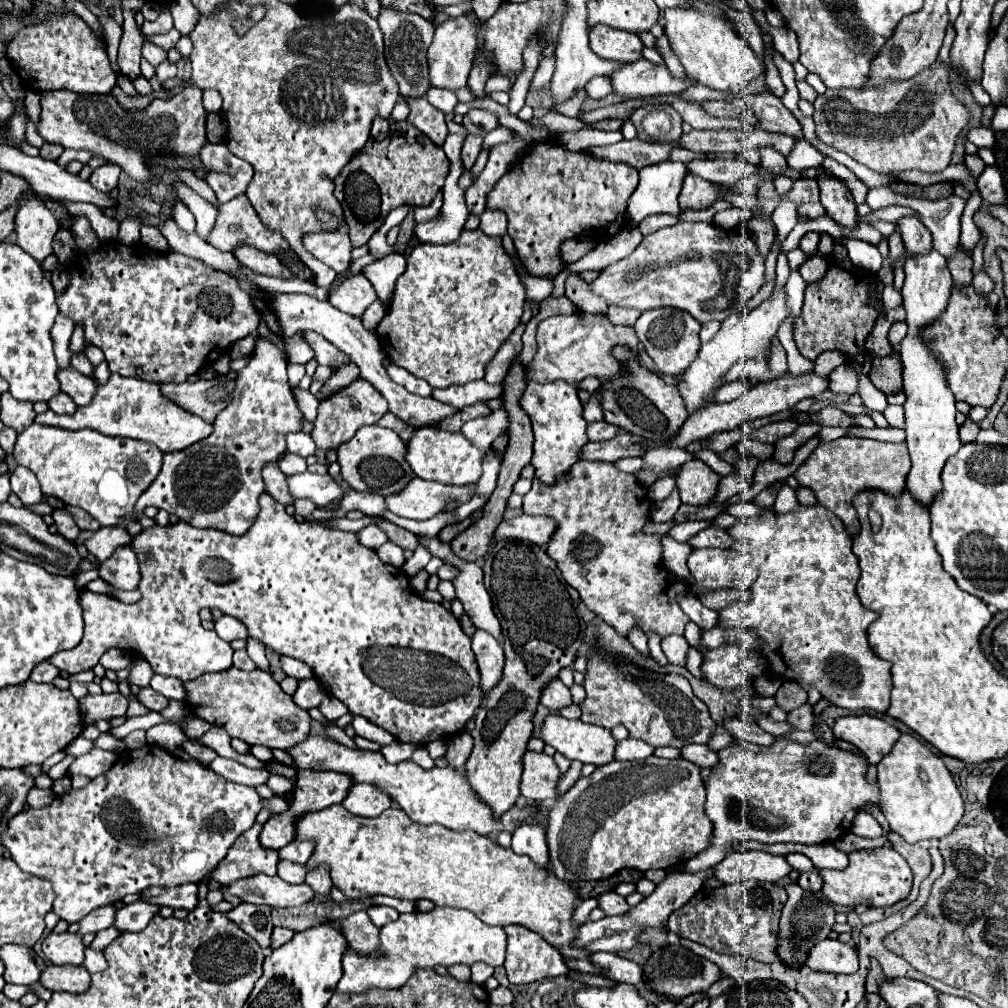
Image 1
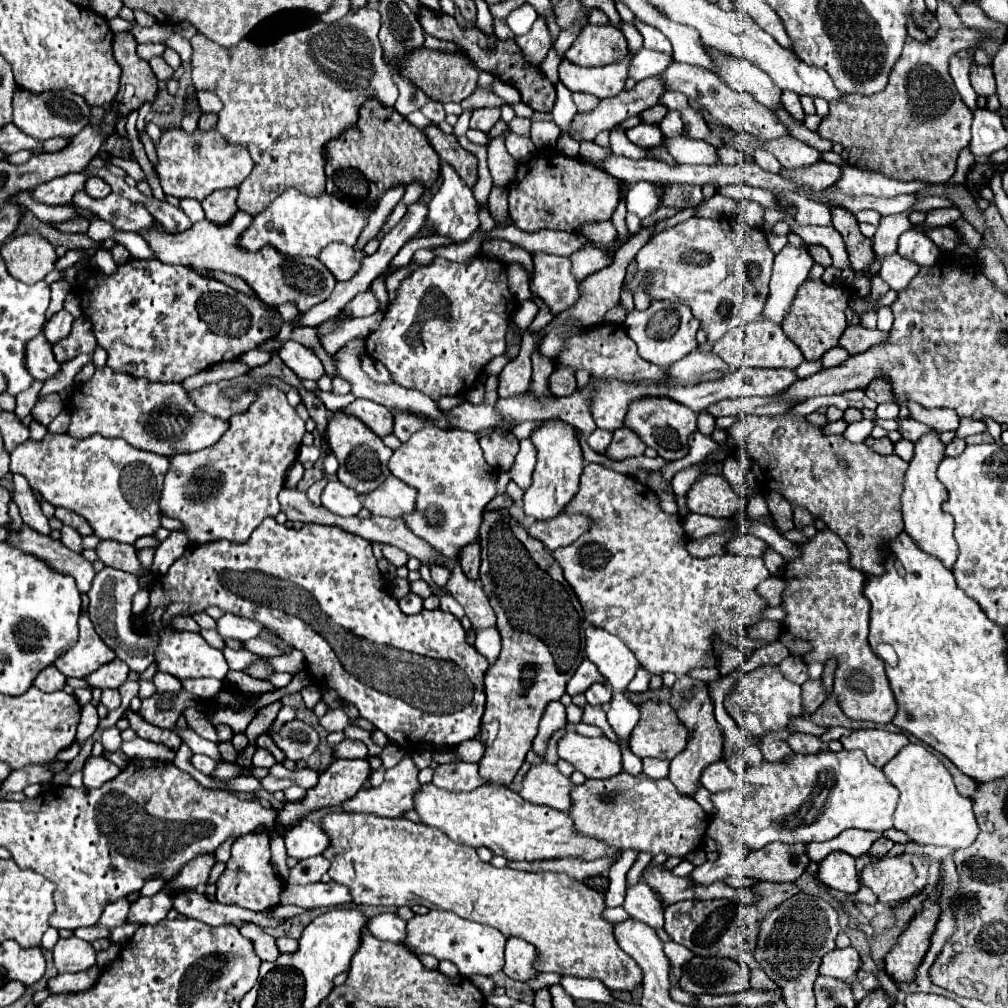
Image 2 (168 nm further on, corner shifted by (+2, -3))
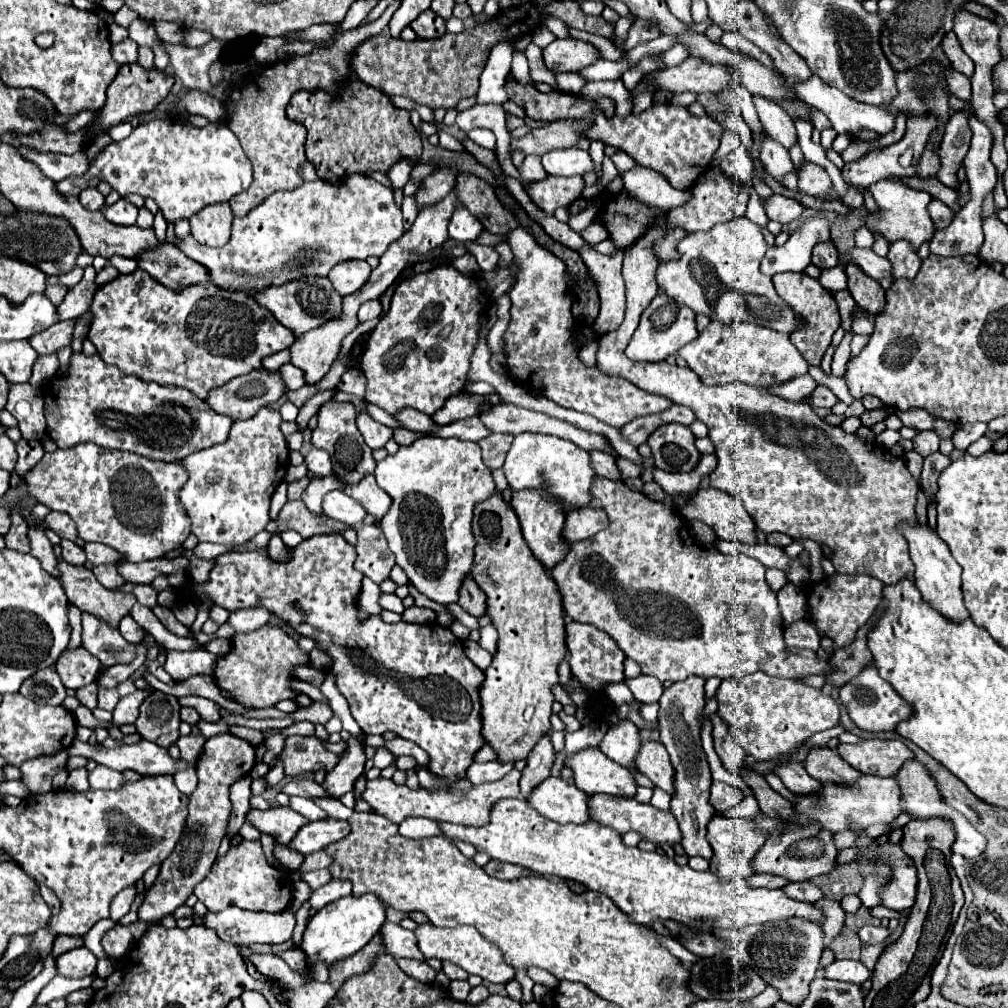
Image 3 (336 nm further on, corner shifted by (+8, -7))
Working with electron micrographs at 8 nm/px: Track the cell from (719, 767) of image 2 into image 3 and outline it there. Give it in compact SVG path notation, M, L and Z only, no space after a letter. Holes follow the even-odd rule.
M718 781L712 783L710 803L712 803L712 807L714 807L716 811L726 813L726 811L730 811L732 807L736 807L742 799L744 799L744 795L742 795L742 791L738 791L736 787L726 785L726 783L718 783Z

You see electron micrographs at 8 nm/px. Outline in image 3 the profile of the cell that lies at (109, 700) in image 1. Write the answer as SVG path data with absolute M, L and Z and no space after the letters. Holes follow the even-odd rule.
M100 689L100 691L98 691L98 707L100 707L100 709L114 711L118 699L120 699L118 689Z

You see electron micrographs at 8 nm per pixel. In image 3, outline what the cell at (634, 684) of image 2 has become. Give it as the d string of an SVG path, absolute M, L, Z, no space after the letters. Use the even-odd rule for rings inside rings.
M618 721L616 727L608 729L604 739L600 741L600 747L606 755L610 755L610 759L630 769L630 773L638 771L634 759L640 749L640 739L638 739L638 727L634 723Z

